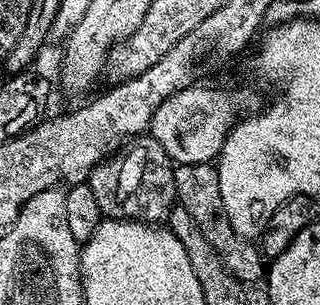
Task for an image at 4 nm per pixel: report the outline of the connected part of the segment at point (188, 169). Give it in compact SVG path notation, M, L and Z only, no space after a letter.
M213 163L209 164L179 164L174 169L174 181L176 182L176 200L184 210L188 210L188 214L192 214L192 219L196 221L196 226L200 226L204 238L208 238L208 242L212 245L212 250L216 250L216 254L220 254L220 258L228 266L228 270L236 278L240 278L240 282L245 284L258 284L260 280L260 272L258 276L258 263L264 260L259 245L253 239L236 234L236 230L232 230L232 218L228 218L228 210L224 210L224 198L220 198L220 178L218 177L218 169Z

